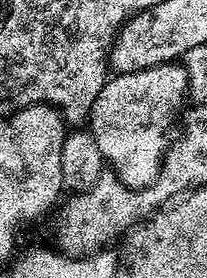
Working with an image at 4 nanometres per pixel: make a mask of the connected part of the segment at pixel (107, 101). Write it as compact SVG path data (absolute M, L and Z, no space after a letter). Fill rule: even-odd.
M165 62L140 71L119 73L107 79L104 88L100 90L100 95L93 101L88 129L96 140L103 159L109 167L111 165L114 168L115 177L118 177L124 185L134 189L153 185L166 153L168 145L166 133L169 132L170 125L173 122L175 125L176 119L183 113L182 101L187 101L189 88L186 71L178 62Z

